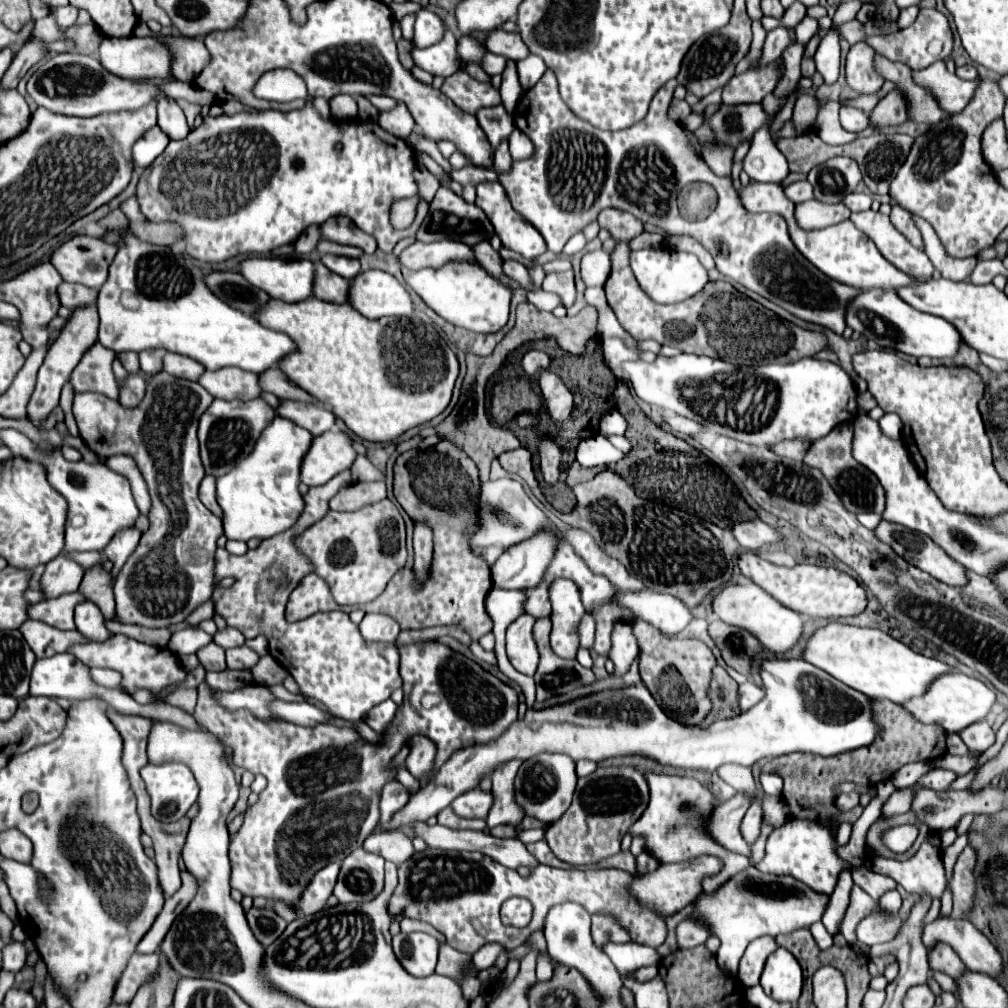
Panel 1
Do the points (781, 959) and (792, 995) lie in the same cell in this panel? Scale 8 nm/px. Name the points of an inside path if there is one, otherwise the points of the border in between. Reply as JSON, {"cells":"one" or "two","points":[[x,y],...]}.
{"cells":"one","points":[[776,978]]}

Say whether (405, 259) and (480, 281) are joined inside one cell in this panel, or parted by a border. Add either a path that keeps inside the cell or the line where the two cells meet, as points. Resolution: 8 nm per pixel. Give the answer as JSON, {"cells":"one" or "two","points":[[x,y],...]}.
{"cells":"two","points":[[402,267],[409,268],[410,270],[421,270],[426,268],[440,269],[447,266],[449,263],[477,263]]}

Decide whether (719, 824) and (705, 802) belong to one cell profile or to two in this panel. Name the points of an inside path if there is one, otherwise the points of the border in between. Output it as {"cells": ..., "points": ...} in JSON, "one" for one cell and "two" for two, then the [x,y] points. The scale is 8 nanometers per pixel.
{"cells":"two","points":[[721,803],[714,808],[714,813],[707,825],[708,832],[724,848],[743,854],[752,862]]}

